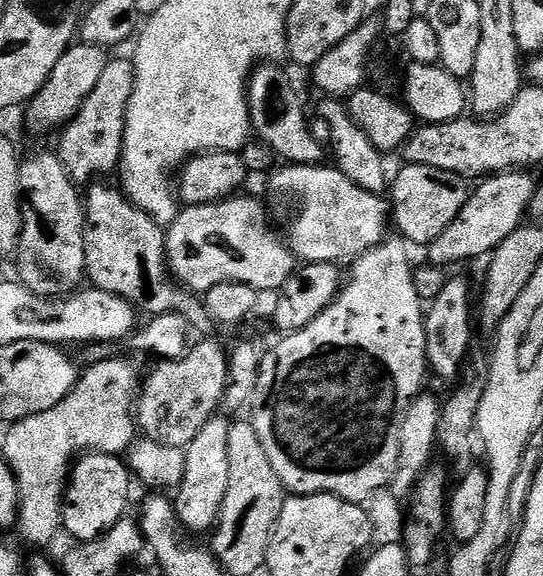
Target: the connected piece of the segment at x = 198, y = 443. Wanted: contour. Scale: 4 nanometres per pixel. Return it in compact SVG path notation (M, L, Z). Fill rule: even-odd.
M223 416L210 417L185 450L185 475L177 486L173 504L184 530L191 535L214 530L225 491L229 491L229 431L233 421Z

